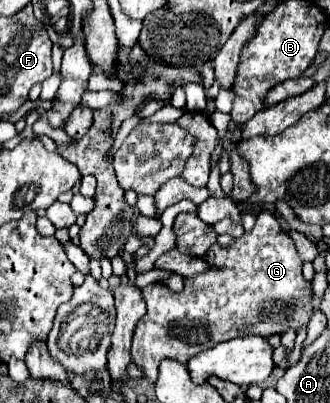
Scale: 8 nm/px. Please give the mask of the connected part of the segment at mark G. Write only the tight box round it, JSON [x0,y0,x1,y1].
[131,211,313,383]

